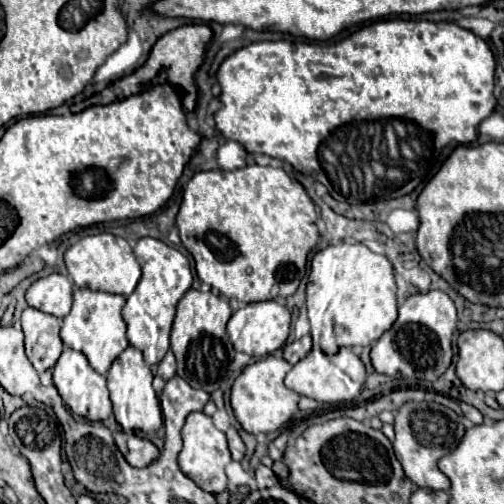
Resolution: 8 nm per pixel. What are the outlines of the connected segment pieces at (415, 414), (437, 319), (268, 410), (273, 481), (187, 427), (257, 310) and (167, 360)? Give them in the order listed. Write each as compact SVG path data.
M407 401L397 409L393 427L395 427L395 441L393 441L395 457L403 465L407 479L423 489L447 491L449 479L439 471L437 461L443 455L451 453L461 443L465 433L461 417L453 409L435 401L421 401L421 403Z
M427 291L427 293L417 293L411 295L403 305L399 305L399 317L391 325L389 331L385 331L379 341L371 349L371 365L377 373L397 377L397 379L421 379L421 381L435 381L439 379L447 367L451 365L453 359L453 347L451 347L451 337L455 331L457 323L457 311L453 301L449 299L447 293L443 291Z
M269 355L261 361L245 367L245 371L235 379L235 383L231 387L231 409L233 409L235 419L247 433L257 435L257 433L277 431L297 411L299 395L295 395L293 391L289 391L283 385L283 377L287 375L289 369L291 369L291 365L285 359Z
M263 463L255 469L255 477L257 477L257 485L259 485L259 489L265 489L265 487L275 487L275 485L279 485L279 479L277 479L277 475L269 469L269 467L265 467Z
M195 411L191 415L187 415L187 421L181 429L183 435L183 449L179 453L179 467L181 471L195 481L201 489L217 495L227 487L227 475L225 475L225 465L231 461L229 449L227 449L227 439L225 433L219 431L213 425L213 419L207 417L201 411Z
M261 301L261 303L247 303L239 311L235 311L227 323L227 335L235 347L235 351L243 351L253 357L269 355L283 347L289 335L291 313L279 301Z
M167 351L167 355L163 357L163 361L159 363L159 367L157 367L157 375L161 377L161 379L171 379L173 375L175 375L175 357L173 357L173 353L171 351Z

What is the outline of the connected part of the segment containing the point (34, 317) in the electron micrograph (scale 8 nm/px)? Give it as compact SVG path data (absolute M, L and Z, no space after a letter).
M27 307L21 315L21 325L25 333L25 351L37 373L51 369L63 353L63 341L59 337L61 319Z

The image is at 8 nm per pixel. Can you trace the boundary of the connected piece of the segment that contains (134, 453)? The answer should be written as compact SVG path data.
M123 431L115 433L115 445L133 467L147 467L159 455L159 449L151 441L137 435L127 435Z

